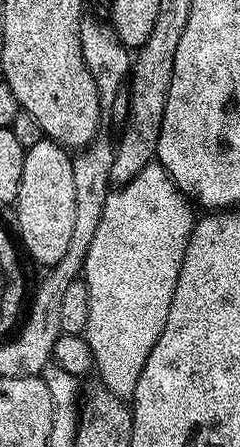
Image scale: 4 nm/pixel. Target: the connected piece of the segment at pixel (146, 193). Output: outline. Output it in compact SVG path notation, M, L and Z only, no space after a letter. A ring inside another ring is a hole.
M157 160L150 162L148 168L144 168L144 172L140 172L140 176L136 176L136 180L111 189L109 196L106 198L104 216L100 216L100 228L96 228L96 236L92 236L92 244L86 253L84 279L86 278L86 290L90 293L90 307L86 310L84 337L86 343L92 348L94 370L96 374L102 377L99 378L101 385L106 386L108 392L112 392L117 398L123 400L133 399L136 384L140 380L140 372L144 372L144 364L148 360L156 340L160 340L160 332L164 332L164 324L168 320L168 312L172 308L172 296L176 292L176 282L180 276L180 268L184 264L184 252L188 248L188 240L194 231L196 214L193 214L190 209L192 209L192 206L186 195L178 191L177 184L168 176L166 169Z

